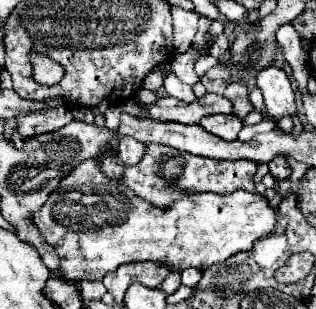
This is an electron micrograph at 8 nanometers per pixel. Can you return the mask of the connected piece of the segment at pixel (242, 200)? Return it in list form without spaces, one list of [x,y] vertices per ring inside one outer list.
[[[87,159],[77,165],[49,195],[45,205],[35,213],[35,225],[45,243],[51,245],[61,259],[61,279],[77,283],[81,279],[103,279],[105,273],[115,271],[119,265],[135,261],[161,261],[167,263],[173,271],[187,267],[197,267],[203,271],[205,267],[221,263],[235,253],[251,251],[255,241],[271,235],[277,225],[277,209],[269,205],[265,195],[245,189],[237,189],[231,195],[183,195],[171,207],[159,209],[137,199],[137,195],[133,195],[127,187],[121,187],[119,181],[105,177],[101,173],[101,165],[95,159]]]

